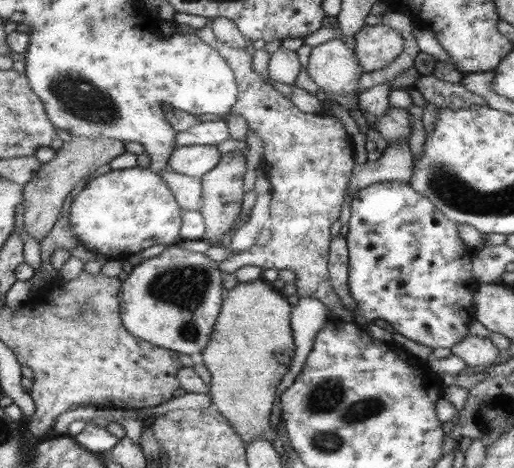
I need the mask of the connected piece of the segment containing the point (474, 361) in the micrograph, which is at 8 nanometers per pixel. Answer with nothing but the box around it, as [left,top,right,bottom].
[450,335,497,368]

